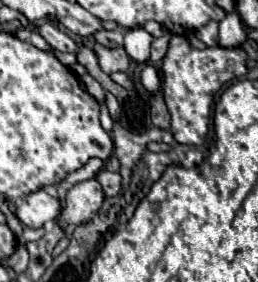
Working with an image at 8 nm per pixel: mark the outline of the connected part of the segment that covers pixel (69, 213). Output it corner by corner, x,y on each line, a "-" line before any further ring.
88,179
76,183
66,195
66,209
62,209
62,217
58,223
62,227
74,223
86,223
104,203
104,191
96,179

